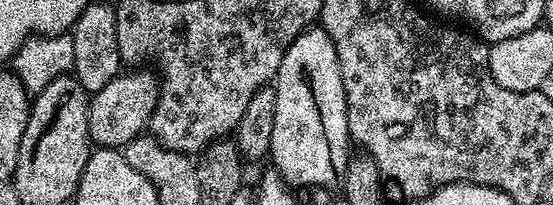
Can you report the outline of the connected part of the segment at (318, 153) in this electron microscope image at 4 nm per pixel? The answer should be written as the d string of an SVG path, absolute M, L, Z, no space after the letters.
M323 27L298 35L278 67L274 103L274 136L270 138L270 161L289 186L313 185L316 189L343 186L350 156L348 108L336 45Z

